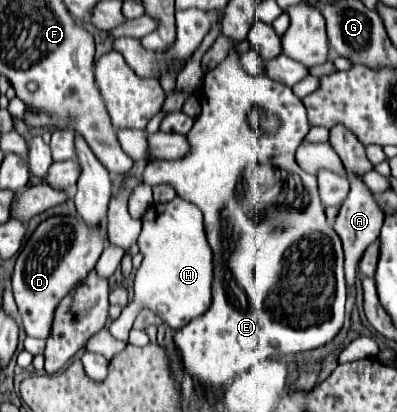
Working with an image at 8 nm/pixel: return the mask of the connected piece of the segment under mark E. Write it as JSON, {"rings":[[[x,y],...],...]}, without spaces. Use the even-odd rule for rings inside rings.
{"rings":[[[229,52],[229,56],[203,78],[201,114],[195,118],[195,124],[187,134],[191,142],[191,154],[175,162],[149,160],[143,172],[145,184],[173,184],[177,196],[197,204],[205,216],[205,232],[209,246],[213,248],[215,264],[213,304],[205,316],[177,330],[175,344],[181,352],[181,360],[187,372],[191,372],[193,378],[197,378],[197,382],[207,390],[215,390],[227,384],[241,370],[247,370],[255,362],[267,360],[273,354],[285,356],[321,348],[333,342],[343,328],[345,276],[341,240],[325,222],[317,178],[303,172],[295,162],[295,148],[303,142],[309,128],[307,110],[301,98],[293,94],[293,90],[277,84],[275,80],[269,80],[267,76],[249,76],[243,66],[237,64],[233,52]],[[253,106],[265,114],[277,116],[277,132],[265,132],[263,128],[253,132],[249,126],[249,112]],[[276,172],[279,198],[265,210],[263,216],[261,190],[266,190],[266,180],[273,180]]]}

